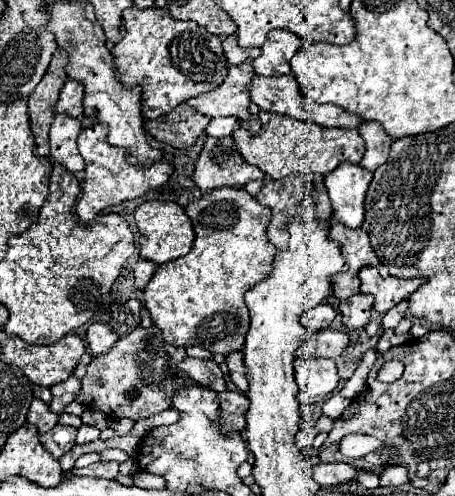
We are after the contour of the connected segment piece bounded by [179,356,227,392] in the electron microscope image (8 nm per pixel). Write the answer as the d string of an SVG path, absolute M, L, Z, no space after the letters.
M183 358L179 364L179 370L187 372L189 378L193 378L197 384L203 384L209 390L223 392L227 390L227 384L223 380L223 372L213 360L201 360L201 358Z

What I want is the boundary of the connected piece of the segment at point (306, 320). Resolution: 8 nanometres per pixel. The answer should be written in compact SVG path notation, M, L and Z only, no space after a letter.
M323 302L323 304L307 310L307 312L301 316L301 324L305 326L305 330L307 330L309 334L313 334L313 332L317 332L317 330L327 328L327 326L333 322L333 318L335 318L333 306Z

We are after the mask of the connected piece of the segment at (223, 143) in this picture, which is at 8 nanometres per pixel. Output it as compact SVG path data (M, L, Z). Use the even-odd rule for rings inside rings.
M231 136L207 138L195 166L195 184L201 192L209 192L221 186L243 188L253 180L265 180L265 172L251 166L235 150Z

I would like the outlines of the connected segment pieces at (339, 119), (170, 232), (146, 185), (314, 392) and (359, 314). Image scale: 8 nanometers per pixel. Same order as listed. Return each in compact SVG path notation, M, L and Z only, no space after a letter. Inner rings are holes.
M255 74L251 80L251 102L257 104L261 110L269 110L269 112L277 112L277 114L285 114L291 118L299 118L299 120L307 120L307 122L315 122L319 126L339 126L339 128L357 128L363 118L345 112L343 108L337 108L335 104L315 104L313 100L305 100L305 96L301 96L299 84L295 80L293 74L285 74L285 76L277 76L277 78L265 78Z
M151 200L151 202L143 202L137 210L135 210L135 220L137 220L137 228L141 234L141 258L153 260L155 264L165 264L173 258L181 258L191 250L191 244L195 240L195 232L191 226L189 216L185 214L185 210L175 204L175 202L161 202L161 200Z
M93 124L85 130L81 130L77 138L79 152L85 160L85 180L81 186L81 198L77 202L77 216L81 222L89 224L95 220L99 212L103 212L109 206L121 204L125 200L133 200L137 196L143 196L145 192L161 186L167 182L169 174L173 172L173 166L167 160L159 160L149 168L133 166L125 160L125 152L121 148L107 144L107 126L105 124Z
M295 358L295 382L299 386L297 400L303 404L323 402L339 382L337 364L329 358Z
M355 294L349 296L345 300L341 300L339 306L341 314L343 314L343 324L349 328L365 328L365 324L369 322L371 310L373 310L373 296L369 294Z

